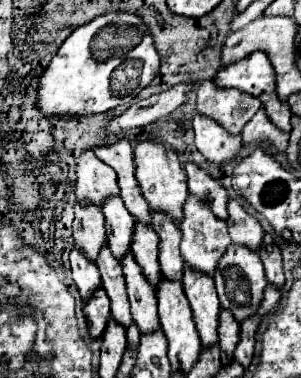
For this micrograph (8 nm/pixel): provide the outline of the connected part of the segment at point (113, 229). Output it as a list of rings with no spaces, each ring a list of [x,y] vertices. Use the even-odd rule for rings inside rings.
[[[111,196],[111,200],[107,200],[101,210],[105,216],[109,250],[119,262],[123,262],[125,254],[131,250],[133,244],[135,220],[131,220],[131,214],[127,212],[127,208],[123,208],[123,200],[119,200],[119,196]]]

